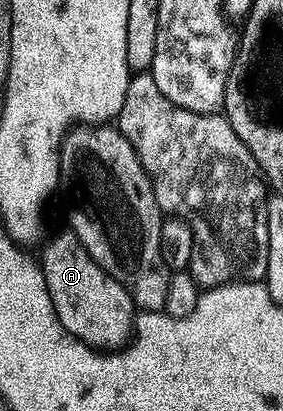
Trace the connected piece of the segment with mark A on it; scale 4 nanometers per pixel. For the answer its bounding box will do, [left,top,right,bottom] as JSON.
[40,232,136,352]

